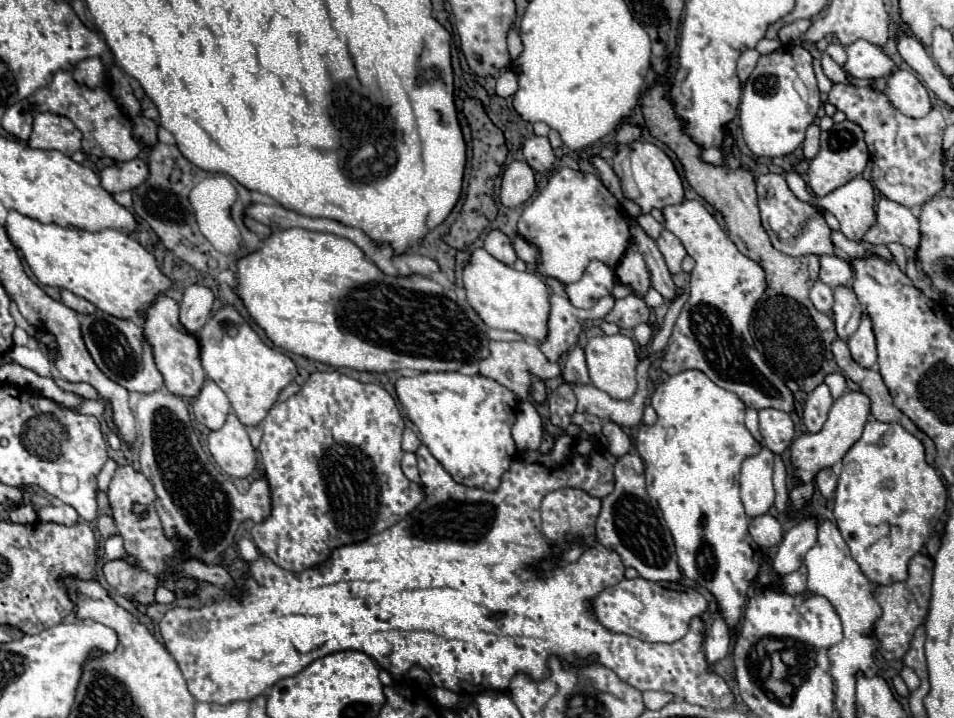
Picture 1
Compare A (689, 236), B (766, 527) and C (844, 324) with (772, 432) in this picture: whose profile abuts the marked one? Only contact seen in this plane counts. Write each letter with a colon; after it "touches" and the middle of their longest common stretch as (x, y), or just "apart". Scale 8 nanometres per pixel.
A: touches (775, 408)
B: apart
C: apart

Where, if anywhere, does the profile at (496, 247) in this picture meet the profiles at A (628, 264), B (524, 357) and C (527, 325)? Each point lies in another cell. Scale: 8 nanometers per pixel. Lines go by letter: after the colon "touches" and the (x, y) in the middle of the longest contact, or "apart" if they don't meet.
A: apart
B: apart
C: touches (496, 258)

